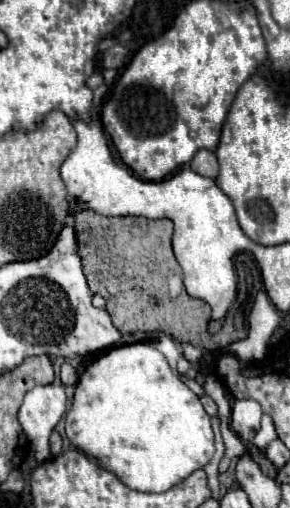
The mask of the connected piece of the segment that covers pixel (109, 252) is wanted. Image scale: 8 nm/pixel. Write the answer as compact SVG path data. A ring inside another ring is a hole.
M80 211L74 215L74 231L88 287L92 293L98 293L108 301L106 309L114 317L114 325L118 331L168 333L180 343L216 349L206 331L206 325L210 321L210 305L202 299L192 299L182 285L182 269L172 253L174 227L170 219L150 221L144 217L102 217L94 211ZM110 287L118 287L118 297L110 293Z

